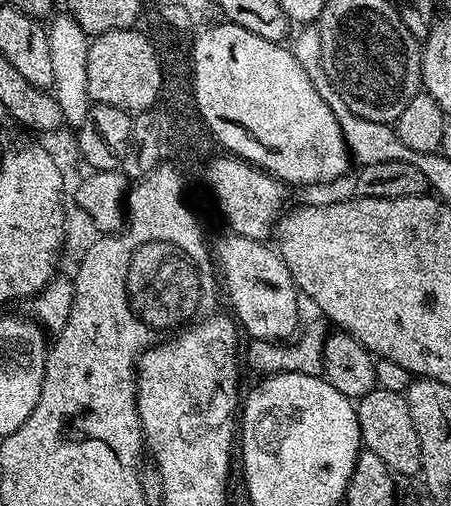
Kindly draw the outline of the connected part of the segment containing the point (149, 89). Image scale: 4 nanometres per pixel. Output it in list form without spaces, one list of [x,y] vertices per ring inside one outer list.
[[[134,28],[112,30],[91,39],[88,50],[88,94],[94,104],[116,106],[137,114],[153,109],[162,95],[160,58],[145,32]]]

